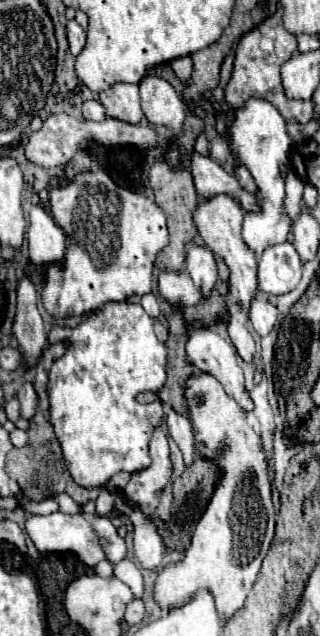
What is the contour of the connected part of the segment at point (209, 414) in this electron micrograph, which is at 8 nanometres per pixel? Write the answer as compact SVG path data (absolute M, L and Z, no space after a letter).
M205 372L189 376L185 382L185 400L195 428L195 450L201 458L211 460L221 476L193 532L183 562L169 564L159 572L155 580L155 600L169 610L187 602L199 588L209 588L217 600L221 618L229 620L243 606L245 596L253 588L273 540L273 530L269 530L273 504L267 456L261 446L261 436L247 424L247 412L227 396L223 384L215 376Z

